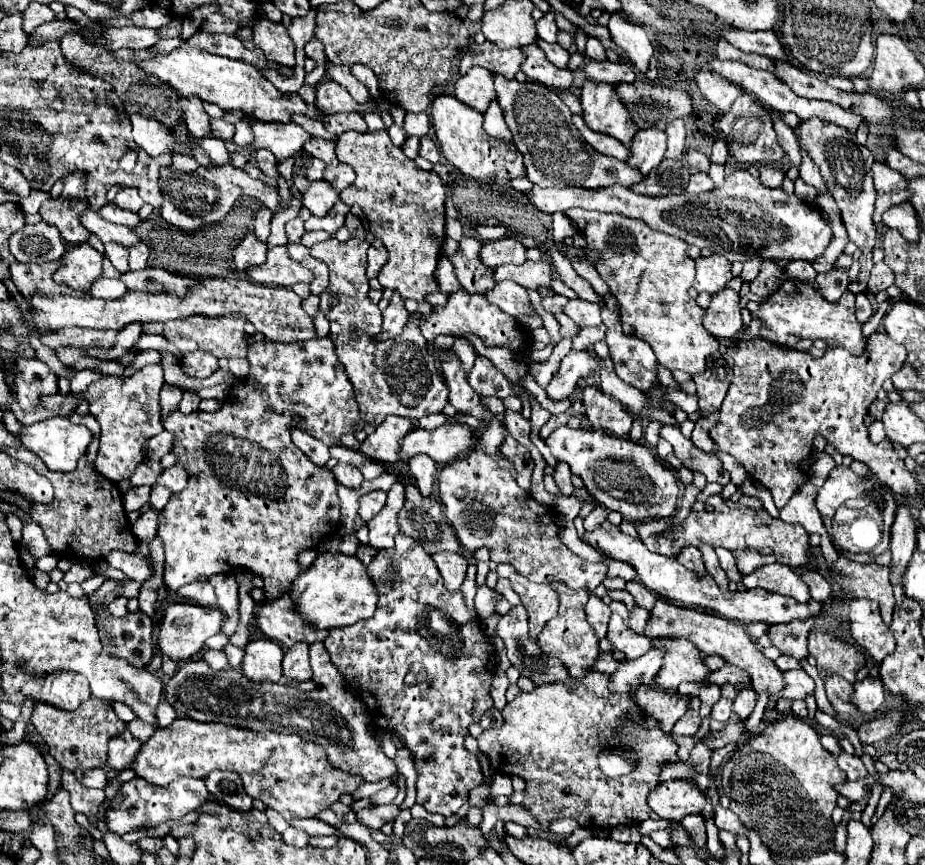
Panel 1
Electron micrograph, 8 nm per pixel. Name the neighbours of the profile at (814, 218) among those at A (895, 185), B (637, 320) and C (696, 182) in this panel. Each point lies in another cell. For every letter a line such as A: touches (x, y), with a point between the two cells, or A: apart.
A: apart
B: touches (635, 219)
C: touches (693, 194)

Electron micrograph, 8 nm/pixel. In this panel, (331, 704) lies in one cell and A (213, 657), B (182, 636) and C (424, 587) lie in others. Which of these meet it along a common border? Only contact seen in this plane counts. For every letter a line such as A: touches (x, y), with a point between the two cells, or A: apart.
A: touches (210, 665)
B: touches (188, 660)
C: touches (348, 683)

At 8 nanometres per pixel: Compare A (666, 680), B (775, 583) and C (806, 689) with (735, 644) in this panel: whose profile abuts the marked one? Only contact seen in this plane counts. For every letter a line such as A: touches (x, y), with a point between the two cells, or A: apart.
A: touches (682, 638)
B: apart
C: touches (784, 685)

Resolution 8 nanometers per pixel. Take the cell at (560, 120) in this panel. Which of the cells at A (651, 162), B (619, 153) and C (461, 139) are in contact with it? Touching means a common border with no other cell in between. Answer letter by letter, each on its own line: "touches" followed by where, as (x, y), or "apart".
A: touches (635, 168)
B: touches (590, 144)
C: touches (522, 156)

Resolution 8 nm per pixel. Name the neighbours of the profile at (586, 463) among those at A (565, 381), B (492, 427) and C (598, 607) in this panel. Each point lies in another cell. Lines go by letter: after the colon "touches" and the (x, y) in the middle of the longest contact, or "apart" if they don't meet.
A: apart
B: apart
C: apart

